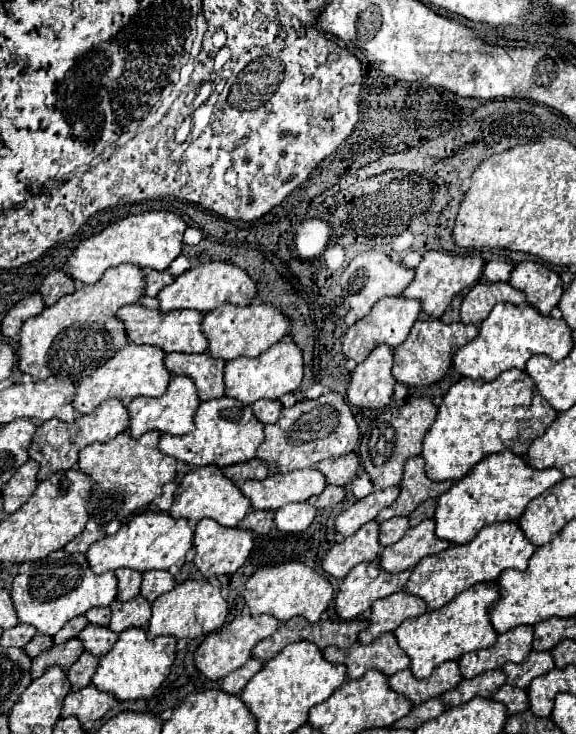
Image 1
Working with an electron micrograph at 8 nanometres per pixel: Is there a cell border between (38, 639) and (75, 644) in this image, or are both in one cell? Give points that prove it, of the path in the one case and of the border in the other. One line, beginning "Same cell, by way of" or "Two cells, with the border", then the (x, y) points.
Two cells, with the border (32, 660), (35, 657), (37, 657), (37, 655), (43, 653), (43, 651), (48, 651), (49, 647), (52, 647), (54, 644)

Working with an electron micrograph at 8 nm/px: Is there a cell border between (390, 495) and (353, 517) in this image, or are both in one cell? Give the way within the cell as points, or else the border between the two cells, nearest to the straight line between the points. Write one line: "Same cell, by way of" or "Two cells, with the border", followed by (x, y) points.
Same cell, by way of (373, 510)

